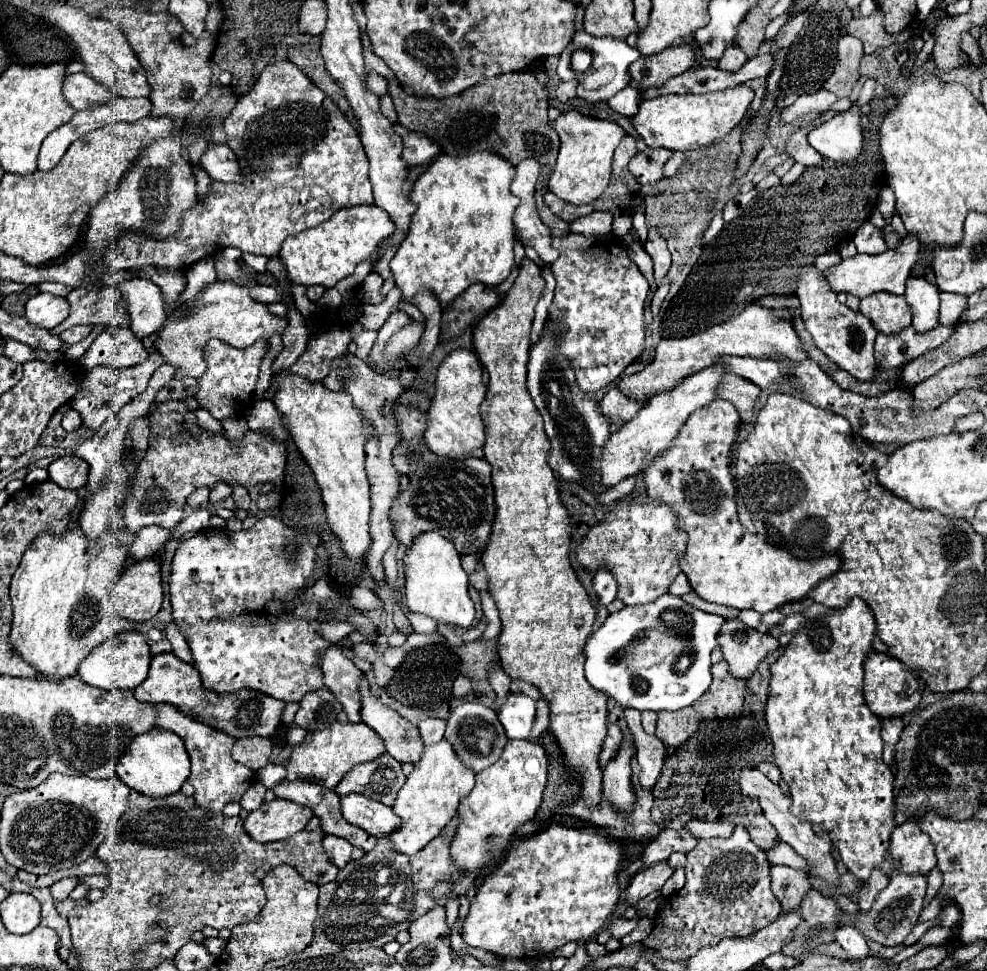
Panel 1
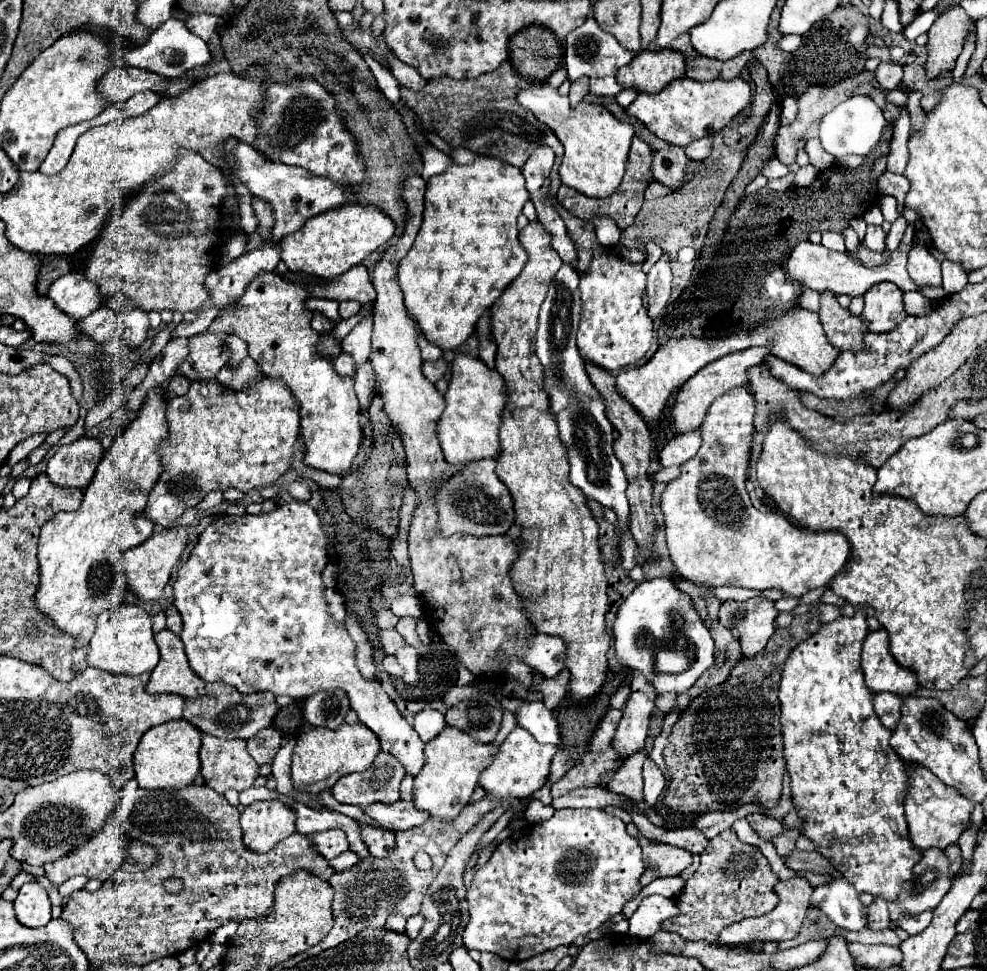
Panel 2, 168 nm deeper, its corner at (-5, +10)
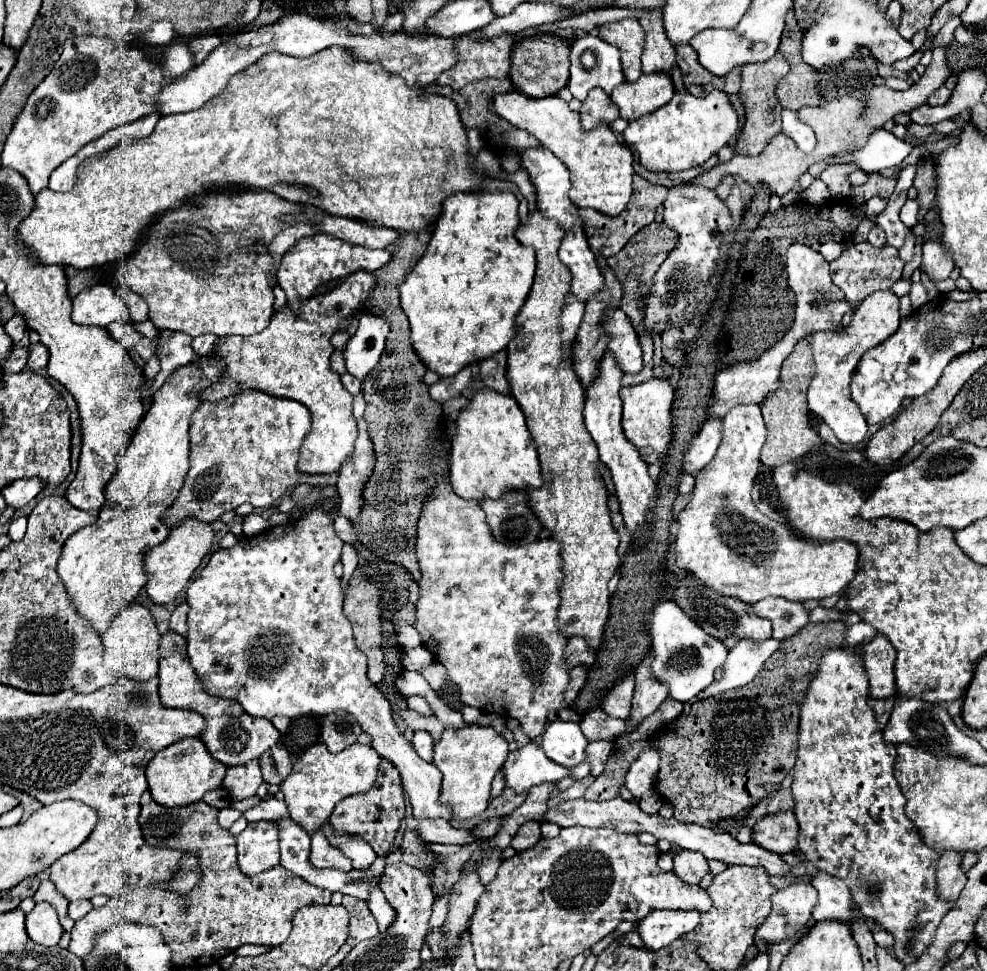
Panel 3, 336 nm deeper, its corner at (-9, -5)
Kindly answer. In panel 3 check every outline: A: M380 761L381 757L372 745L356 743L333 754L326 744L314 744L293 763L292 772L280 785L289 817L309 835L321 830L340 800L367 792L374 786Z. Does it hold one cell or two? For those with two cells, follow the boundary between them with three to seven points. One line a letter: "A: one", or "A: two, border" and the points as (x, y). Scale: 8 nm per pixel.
A: one

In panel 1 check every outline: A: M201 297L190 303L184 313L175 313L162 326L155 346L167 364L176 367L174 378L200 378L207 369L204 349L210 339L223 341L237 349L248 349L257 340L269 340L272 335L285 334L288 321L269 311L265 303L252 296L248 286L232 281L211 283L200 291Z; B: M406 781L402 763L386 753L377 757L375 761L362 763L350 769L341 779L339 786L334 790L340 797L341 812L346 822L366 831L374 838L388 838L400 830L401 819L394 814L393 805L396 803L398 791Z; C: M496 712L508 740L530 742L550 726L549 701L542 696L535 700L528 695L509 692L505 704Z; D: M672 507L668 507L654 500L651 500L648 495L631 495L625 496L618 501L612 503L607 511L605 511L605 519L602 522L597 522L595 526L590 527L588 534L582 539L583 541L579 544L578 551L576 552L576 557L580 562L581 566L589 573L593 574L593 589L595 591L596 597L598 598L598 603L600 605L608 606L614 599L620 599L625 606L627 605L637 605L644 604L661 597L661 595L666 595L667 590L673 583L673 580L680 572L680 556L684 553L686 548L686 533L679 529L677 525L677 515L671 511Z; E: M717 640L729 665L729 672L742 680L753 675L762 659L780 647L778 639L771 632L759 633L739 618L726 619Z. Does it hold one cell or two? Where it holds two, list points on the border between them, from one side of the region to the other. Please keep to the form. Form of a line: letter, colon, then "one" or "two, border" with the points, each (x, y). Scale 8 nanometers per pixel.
A: one
B: two, border (340, 798), (349, 793), (360, 793), (392, 807)
C: two, border (536, 700), (533, 720), (531, 739)
D: two, border (593, 574), (601, 567), (610, 570), (617, 583), (616, 597)
E: one

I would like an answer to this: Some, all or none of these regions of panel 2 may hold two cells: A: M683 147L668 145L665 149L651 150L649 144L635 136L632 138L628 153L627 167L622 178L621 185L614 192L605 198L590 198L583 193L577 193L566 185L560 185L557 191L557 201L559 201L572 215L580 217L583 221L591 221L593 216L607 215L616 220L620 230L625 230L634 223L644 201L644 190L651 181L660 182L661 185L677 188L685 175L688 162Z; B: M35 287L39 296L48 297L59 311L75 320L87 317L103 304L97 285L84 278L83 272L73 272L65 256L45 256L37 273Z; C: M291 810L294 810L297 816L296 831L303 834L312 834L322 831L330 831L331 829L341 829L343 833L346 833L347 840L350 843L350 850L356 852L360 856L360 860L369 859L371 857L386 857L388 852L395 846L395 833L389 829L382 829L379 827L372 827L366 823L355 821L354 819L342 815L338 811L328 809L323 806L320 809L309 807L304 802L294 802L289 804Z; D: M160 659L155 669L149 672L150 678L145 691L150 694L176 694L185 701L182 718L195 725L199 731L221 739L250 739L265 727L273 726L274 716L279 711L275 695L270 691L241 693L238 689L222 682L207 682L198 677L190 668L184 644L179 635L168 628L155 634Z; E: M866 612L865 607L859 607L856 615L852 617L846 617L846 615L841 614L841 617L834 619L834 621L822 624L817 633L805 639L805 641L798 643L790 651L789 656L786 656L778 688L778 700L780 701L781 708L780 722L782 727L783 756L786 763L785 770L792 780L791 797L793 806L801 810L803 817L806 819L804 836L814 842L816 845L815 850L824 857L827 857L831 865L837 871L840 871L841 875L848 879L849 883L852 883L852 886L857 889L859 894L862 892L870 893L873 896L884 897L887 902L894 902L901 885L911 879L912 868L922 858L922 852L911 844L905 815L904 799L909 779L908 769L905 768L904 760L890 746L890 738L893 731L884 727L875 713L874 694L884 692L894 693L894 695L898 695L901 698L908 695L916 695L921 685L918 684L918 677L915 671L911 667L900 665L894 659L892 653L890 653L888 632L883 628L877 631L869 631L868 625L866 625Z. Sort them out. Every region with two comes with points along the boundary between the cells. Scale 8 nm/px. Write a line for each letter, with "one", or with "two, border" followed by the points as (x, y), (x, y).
A: two, border (651, 150), (650, 169), (651, 175), (654, 178)
B: two, border (71, 271), (56, 278), (48, 286), (46, 295)
C: two, border (354, 822), (360, 829), (361, 838), (371, 856)
D: one
E: two, border (869, 631), (861, 645), (860, 666), (865, 684), (873, 694)

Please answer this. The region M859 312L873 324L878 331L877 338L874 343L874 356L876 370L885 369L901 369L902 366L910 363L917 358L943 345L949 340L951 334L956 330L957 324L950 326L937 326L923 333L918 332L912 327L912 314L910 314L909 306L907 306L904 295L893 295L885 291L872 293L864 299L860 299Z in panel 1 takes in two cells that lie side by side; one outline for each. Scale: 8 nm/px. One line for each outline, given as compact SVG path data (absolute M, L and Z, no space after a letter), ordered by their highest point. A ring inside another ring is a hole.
M883 291L860 300L859 312L869 319L878 333L896 334L912 326L912 314L904 295Z
M957 324L937 326L923 333L914 327L891 335L878 333L874 343L876 370L901 369L902 366L943 345L956 330Z

